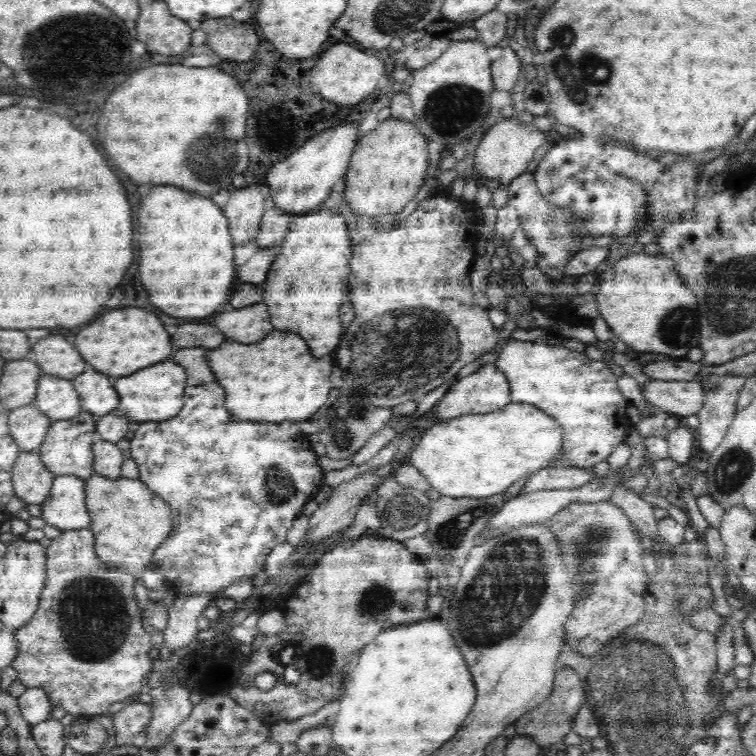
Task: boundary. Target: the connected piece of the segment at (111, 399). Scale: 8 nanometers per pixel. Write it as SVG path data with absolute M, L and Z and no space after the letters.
M86 370L71 381L80 395L83 410L92 413L96 418L120 408L120 397L116 394L114 386L110 384L108 376L96 370Z

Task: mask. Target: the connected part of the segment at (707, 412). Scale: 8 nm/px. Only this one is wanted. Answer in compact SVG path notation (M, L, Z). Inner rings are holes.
M698 377L704 387L704 406L698 412L700 426L695 432L702 451L712 455L725 438L727 429L734 421L738 409L736 402L742 385L748 377Z

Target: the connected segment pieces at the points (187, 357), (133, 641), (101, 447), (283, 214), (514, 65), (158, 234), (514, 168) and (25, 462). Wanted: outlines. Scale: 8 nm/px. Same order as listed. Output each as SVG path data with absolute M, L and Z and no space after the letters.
M204 348L180 350L174 354L174 362L186 368L187 386L198 386L198 384L210 383L215 380L214 374L208 368Z
M90 528L74 529L69 531L61 531L58 537L52 539L51 544L47 550L47 572L46 572L46 586L42 590L38 610L30 622L26 622L16 630L16 641L18 641L18 656L12 662L11 666L17 672L17 678L27 686L27 688L43 688L48 695L48 699L54 708L62 708L70 714L76 716L93 716L110 714L110 706L118 702L127 702L128 698L133 694L137 694L142 690L142 686L146 686L152 674L153 661L150 660L148 653L152 650L152 643L150 634L144 628L143 617L145 615L145 607L139 606L136 600L136 594L133 592L132 574L128 574L128 570L112 570L112 566L106 566L104 562L100 562L97 553L94 550L94 533Z
M96 439L92 448L94 472L113 480L120 478L125 462L122 452L116 443Z
M276 207L267 209L260 222L260 232L254 239L258 243L258 248L278 248L288 237L288 228L295 216L296 214L276 209Z
M506 47L501 57L491 64L494 91L511 91L523 77L524 66L518 55Z
M156 186L142 198L138 220L140 280L154 306L176 318L204 318L230 298L236 278L234 244L228 232L228 219L211 197L190 194L176 186Z
M500 118L481 138L475 152L471 171L481 176L498 180L508 186L514 178L526 172L534 152L546 142L544 131L537 129L534 124L526 125L516 119Z
M38 451L25 452L20 457L12 471L15 496L22 499L27 505L40 505L48 501L55 474L48 471L41 462Z

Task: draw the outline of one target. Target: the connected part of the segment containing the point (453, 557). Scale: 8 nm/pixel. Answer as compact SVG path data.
M504 493L487 498L451 498L442 495L439 500L432 502L428 528L423 534L428 538L430 546L440 560L462 567L468 558L470 549L476 544L479 532L506 502L508 500L504 497Z

